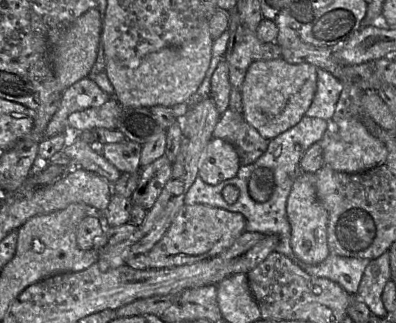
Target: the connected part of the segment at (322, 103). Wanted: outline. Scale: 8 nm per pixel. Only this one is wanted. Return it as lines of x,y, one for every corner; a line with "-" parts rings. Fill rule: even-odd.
318,68
316,93
305,115
330,121
342,89
343,84
338,78
325,69

